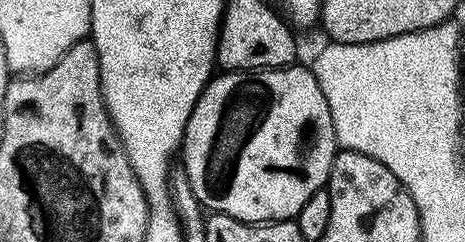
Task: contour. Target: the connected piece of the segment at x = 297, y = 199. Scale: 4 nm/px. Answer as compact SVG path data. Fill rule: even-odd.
M297 67L262 68L259 72L222 71L210 79L208 86L195 102L195 110L191 110L191 118L185 127L183 141L183 156L185 152L183 174L189 179L191 190L197 201L201 203L202 209L213 214L242 220L245 224L293 220L299 214L299 210L303 210L303 202L307 202L307 198L311 198L311 194L322 191L328 185L333 159L336 158L339 151L335 126L331 122L331 106L327 106L327 98L323 98L323 90L319 90L319 82L315 78L315 74L308 67Z

